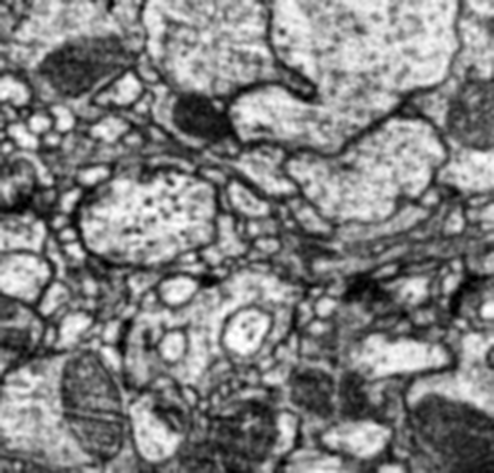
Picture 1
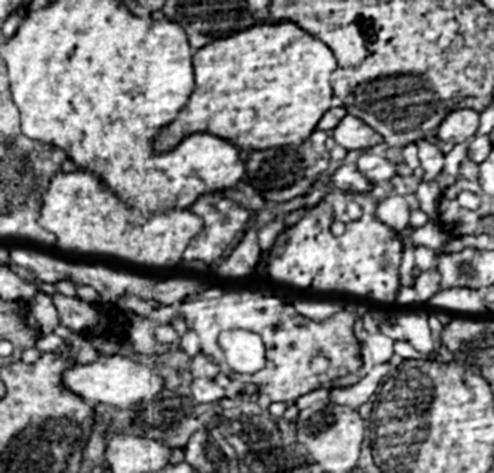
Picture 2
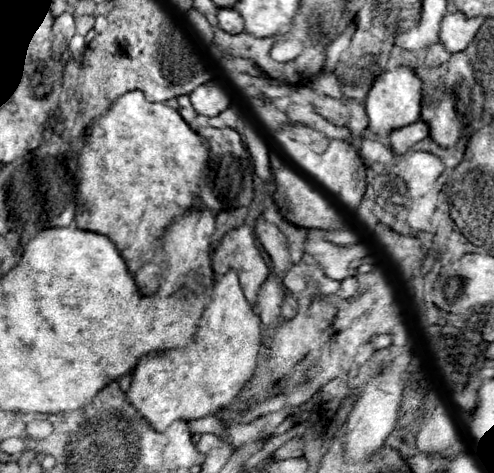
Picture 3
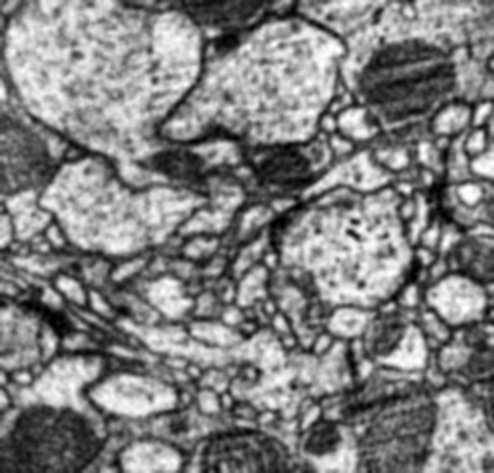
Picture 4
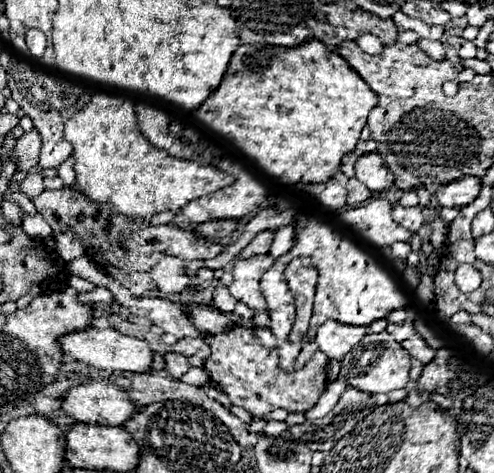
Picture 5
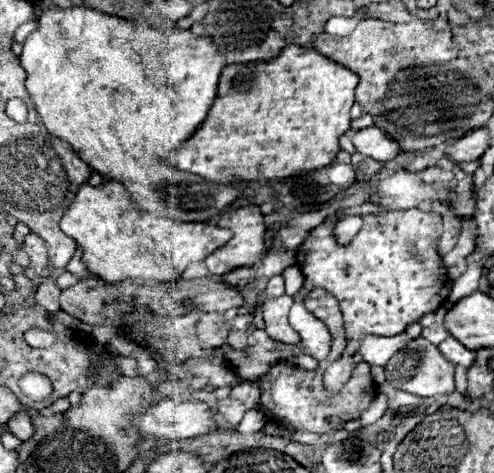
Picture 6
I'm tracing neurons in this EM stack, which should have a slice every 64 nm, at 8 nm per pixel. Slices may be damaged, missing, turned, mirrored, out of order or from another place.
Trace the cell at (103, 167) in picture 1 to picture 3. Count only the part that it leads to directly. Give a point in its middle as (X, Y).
(268, 112)

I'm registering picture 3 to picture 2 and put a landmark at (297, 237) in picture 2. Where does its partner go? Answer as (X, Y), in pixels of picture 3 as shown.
(290, 190)

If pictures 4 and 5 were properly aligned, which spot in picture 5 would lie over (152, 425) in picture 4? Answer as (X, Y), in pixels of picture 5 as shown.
(106, 377)

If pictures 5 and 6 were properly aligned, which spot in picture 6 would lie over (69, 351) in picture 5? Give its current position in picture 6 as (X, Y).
(134, 431)

